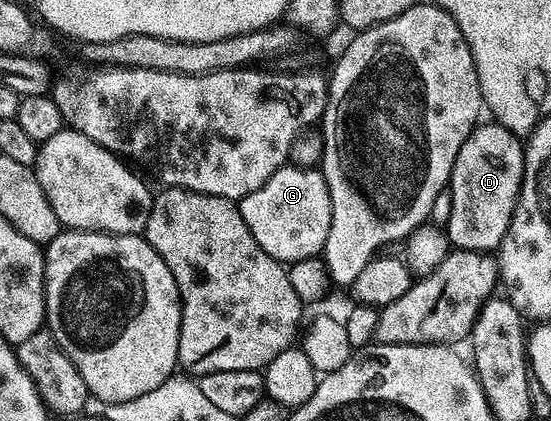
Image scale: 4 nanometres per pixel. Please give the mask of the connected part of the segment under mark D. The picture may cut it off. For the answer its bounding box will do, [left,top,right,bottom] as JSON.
[448,157,522,251]

